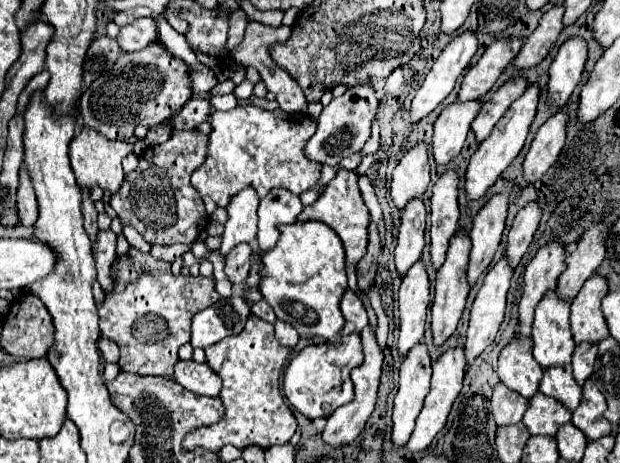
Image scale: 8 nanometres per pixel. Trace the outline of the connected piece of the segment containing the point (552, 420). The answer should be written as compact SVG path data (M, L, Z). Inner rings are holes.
M537 392L529 402L529 410L525 412L523 422L535 436L555 436L557 430L571 420L571 414L573 412L563 402L557 402L555 398Z

